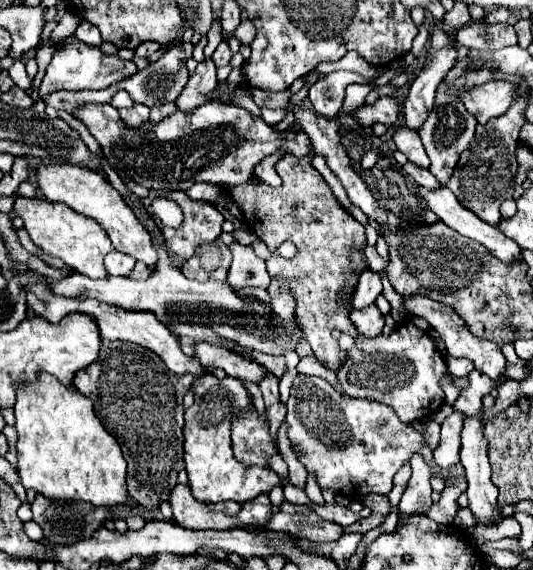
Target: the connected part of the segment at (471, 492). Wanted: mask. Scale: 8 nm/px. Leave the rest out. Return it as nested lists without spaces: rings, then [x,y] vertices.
[[[464,415],[464,425],[461,432],[460,463],[464,466],[466,478],[468,478],[468,508],[476,516],[478,524],[490,526],[492,522],[502,518],[502,510],[498,508],[498,488],[490,480],[490,462],[488,462],[488,446],[484,438],[484,428],[480,424],[480,416],[467,417]]]

